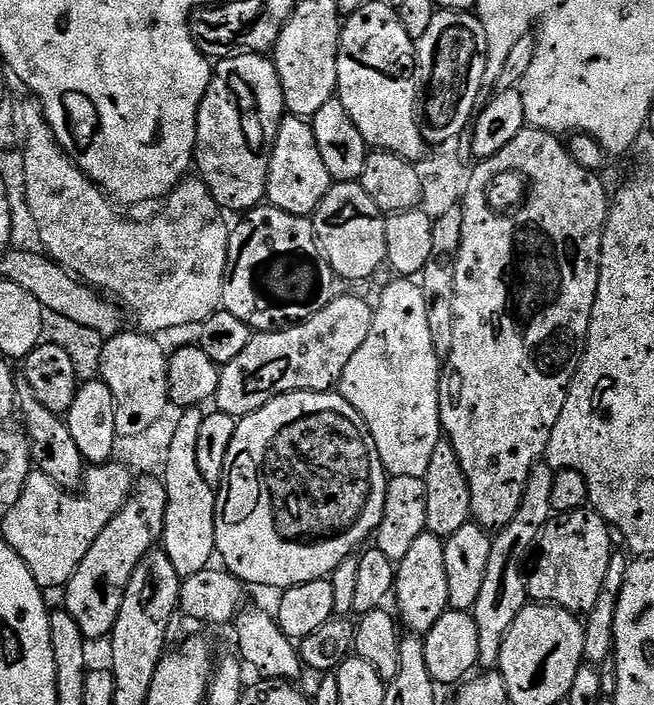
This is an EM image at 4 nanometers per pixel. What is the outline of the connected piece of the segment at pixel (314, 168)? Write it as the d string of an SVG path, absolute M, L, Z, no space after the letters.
M285 115L272 147L267 203L291 216L311 217L328 197L333 184L332 175L326 170L326 162L322 162L322 154L318 154L318 142L314 142L311 123L298 116Z

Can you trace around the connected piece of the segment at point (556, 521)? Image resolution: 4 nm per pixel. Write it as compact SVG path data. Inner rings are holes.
M579 510L557 515L548 521L538 541L540 561L536 564L536 577L531 577L530 592L537 601L551 602L561 608L586 614L598 602L606 570L610 570L610 558L614 554L612 536L608 521L599 516L595 510Z

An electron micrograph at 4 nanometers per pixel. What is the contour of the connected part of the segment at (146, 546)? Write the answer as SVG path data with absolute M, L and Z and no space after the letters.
M137 479L127 502L116 517L104 527L102 534L98 534L94 546L90 546L90 550L86 550L86 558L82 558L78 570L74 570L74 574L69 578L66 591L63 593L63 595L65 594L63 607L78 622L85 641L93 642L92 640L100 640L103 636L104 639L111 637L112 627L118 618L118 610L122 606L124 591L126 586L130 586L130 578L134 574L138 562L147 552L153 551L161 543L164 534L166 506L165 485L159 479L157 481Z

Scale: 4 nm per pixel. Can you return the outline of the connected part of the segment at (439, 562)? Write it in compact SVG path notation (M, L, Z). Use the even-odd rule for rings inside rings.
M425 530L414 539L413 546L398 562L394 600L397 600L395 611L398 613L399 623L406 624L408 630L414 634L428 632L434 626L434 622L438 622L438 618L442 618L442 614L449 611L449 594L444 540Z

